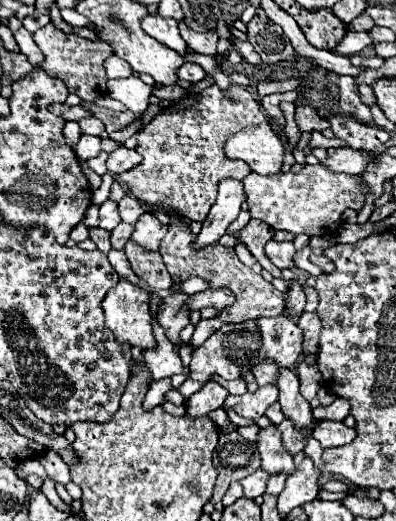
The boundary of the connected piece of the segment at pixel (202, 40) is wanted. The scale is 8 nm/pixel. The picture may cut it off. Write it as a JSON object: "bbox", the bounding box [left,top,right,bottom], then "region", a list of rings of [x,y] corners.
{"bbox":[180,22,218,54],"region":[[[180,22],[180,34],[186,40],[186,44],[200,54],[216,54],[216,44],[218,44],[218,36],[216,34],[198,34],[194,30],[190,30],[184,22]]]}

